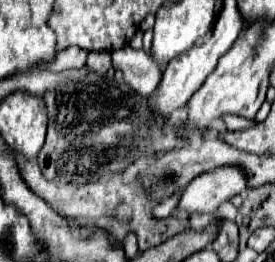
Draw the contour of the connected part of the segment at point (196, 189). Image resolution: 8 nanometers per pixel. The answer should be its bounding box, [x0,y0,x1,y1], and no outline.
[179,166,247,214]

